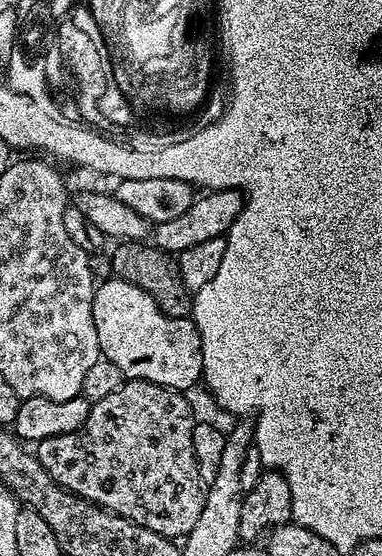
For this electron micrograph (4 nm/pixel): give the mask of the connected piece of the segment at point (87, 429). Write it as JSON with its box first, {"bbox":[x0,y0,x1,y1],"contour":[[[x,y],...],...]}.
{"bbox":[37,380,206,538],"contour":[[[126,380],[108,398],[93,401],[84,426],[56,438],[37,441],[38,464],[52,474],[64,490],[118,516],[128,518],[161,536],[185,538],[204,510],[206,489],[196,466],[196,450],[192,450],[192,430],[196,423],[189,395],[165,388],[147,380]]]}

